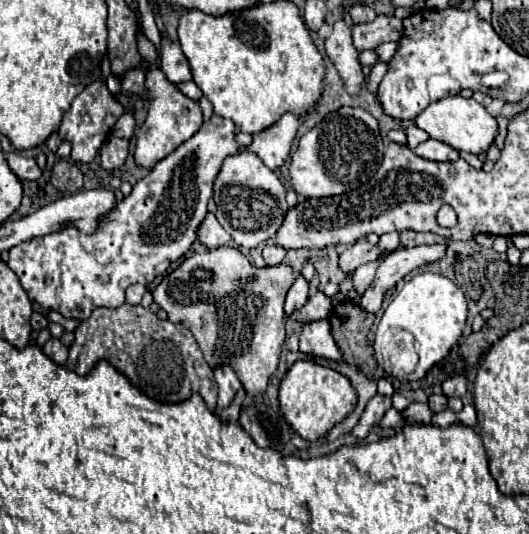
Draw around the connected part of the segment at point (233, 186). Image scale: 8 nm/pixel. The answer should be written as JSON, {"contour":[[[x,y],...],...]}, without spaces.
{"contour":[[[248,149],[238,151],[224,159],[222,169],[214,181],[214,201],[218,205],[216,217],[220,225],[232,235],[234,243],[240,247],[254,249],[264,241],[272,239],[286,217],[286,191],[278,175],[268,169],[260,157]]]}

